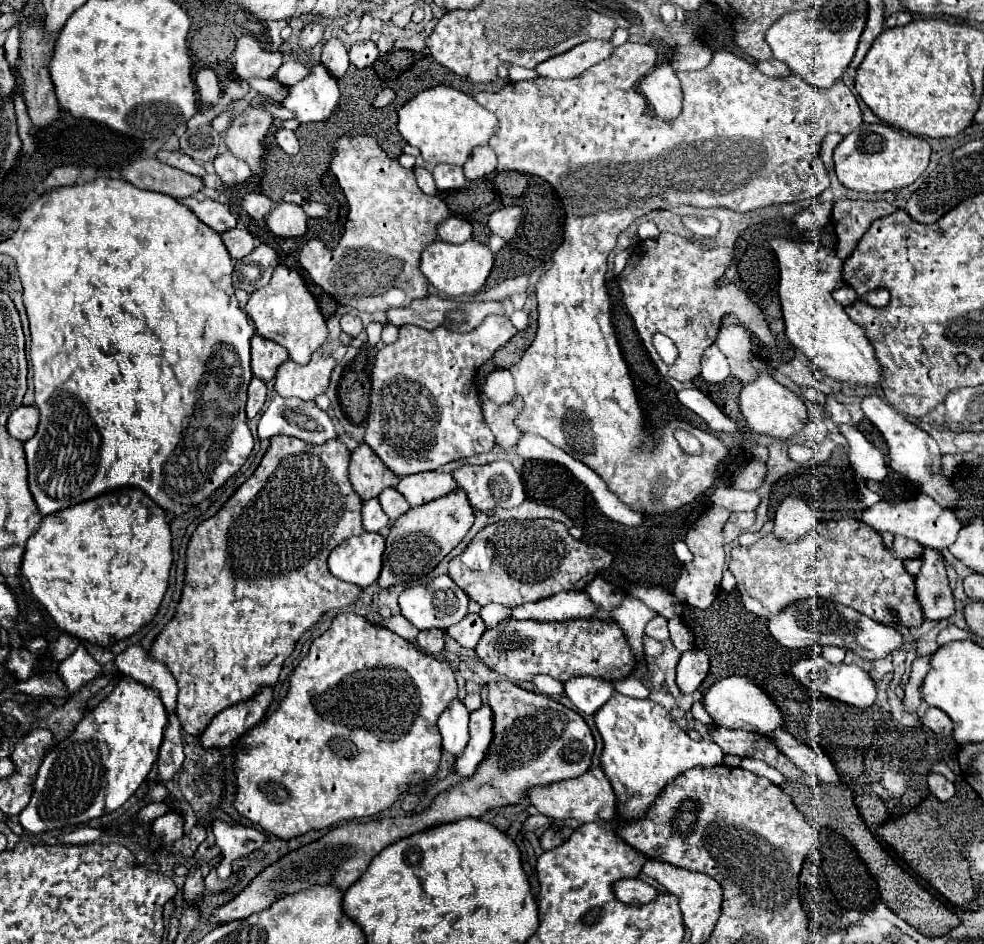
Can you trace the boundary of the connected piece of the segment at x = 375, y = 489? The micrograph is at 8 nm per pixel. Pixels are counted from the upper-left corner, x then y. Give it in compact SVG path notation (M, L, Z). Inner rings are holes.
M359 444L351 452L351 462L349 462L349 480L353 484L353 490L363 498L371 500L377 498L381 490L391 488L399 482L395 474L371 452L367 444Z

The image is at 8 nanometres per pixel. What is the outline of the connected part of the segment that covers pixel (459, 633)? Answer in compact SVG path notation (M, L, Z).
M467 614L459 624L447 630L447 634L453 640L457 640L463 648L475 648L483 632L485 632L485 624L479 614Z

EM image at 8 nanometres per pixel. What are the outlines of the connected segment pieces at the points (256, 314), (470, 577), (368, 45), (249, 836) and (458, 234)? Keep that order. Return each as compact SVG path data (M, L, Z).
M281 264L275 268L271 282L249 296L249 302L245 304L245 312L253 320L255 330L261 336L285 346L289 358L297 364L307 364L311 354L317 348L321 348L321 344L327 340L329 334L325 318L319 312L319 306L315 298L309 294L299 272L289 270L287 266Z
M505 520L485 526L469 542L467 550L449 562L449 576L481 606L499 602L507 608L515 608L561 590L583 590L601 570L607 570L611 562L613 556L605 548L575 540L561 522Z
M365 40L365 42L357 42L349 48L349 62L357 68L367 68L371 66L379 56L379 50L377 46L371 42L371 40Z
M213 818L211 828L213 828L217 844L221 846L221 852L223 852L223 864L219 866L221 878L227 878L231 874L231 868L229 868L231 860L247 856L247 854L260 849L265 842L265 834L261 834L253 828L229 824L221 818Z
M449 216L437 226L437 234L441 240L451 244L461 244L471 238L471 224L459 216Z

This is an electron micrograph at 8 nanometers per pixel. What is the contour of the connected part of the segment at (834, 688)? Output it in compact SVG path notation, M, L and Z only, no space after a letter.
M811 656L807 660L799 660L791 666L793 676L809 690L815 690L827 698L839 700L843 704L851 704L857 708L869 708L873 706L877 692L875 692L875 680L869 672L865 672L857 664L831 664L823 660L823 656Z

